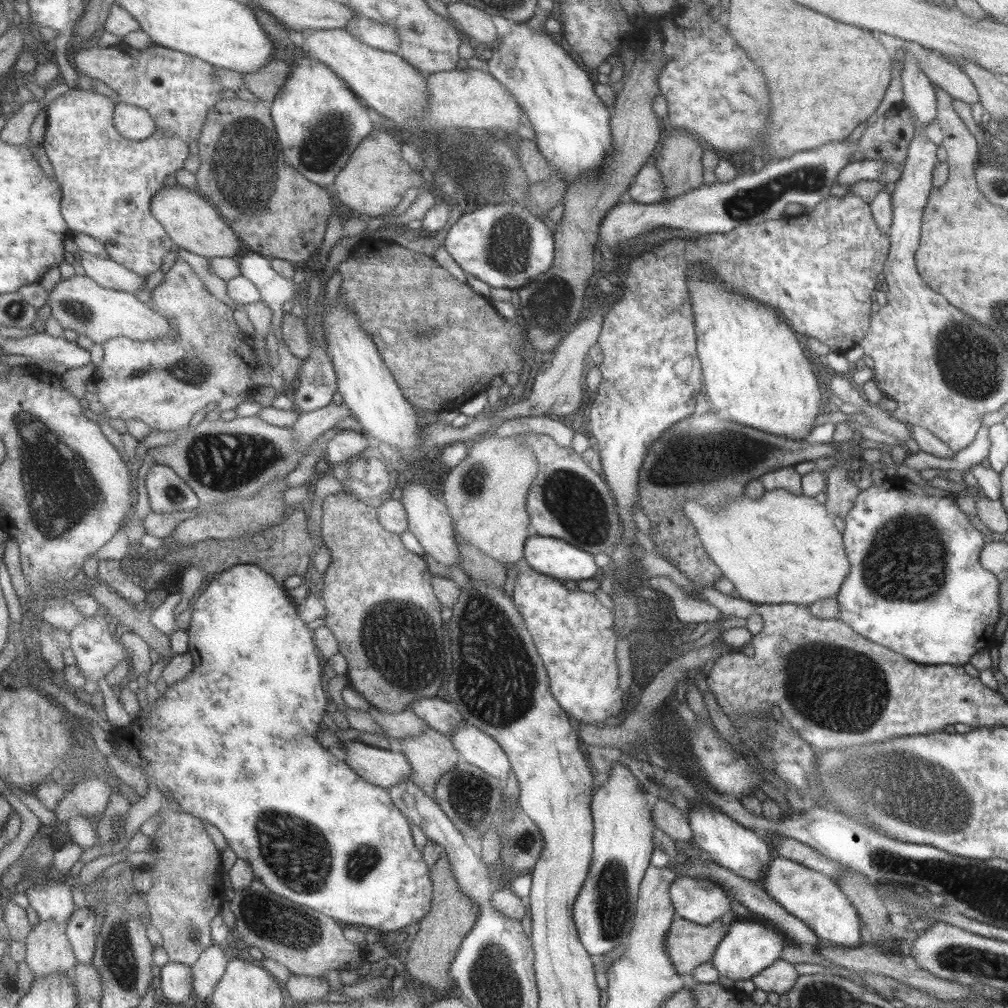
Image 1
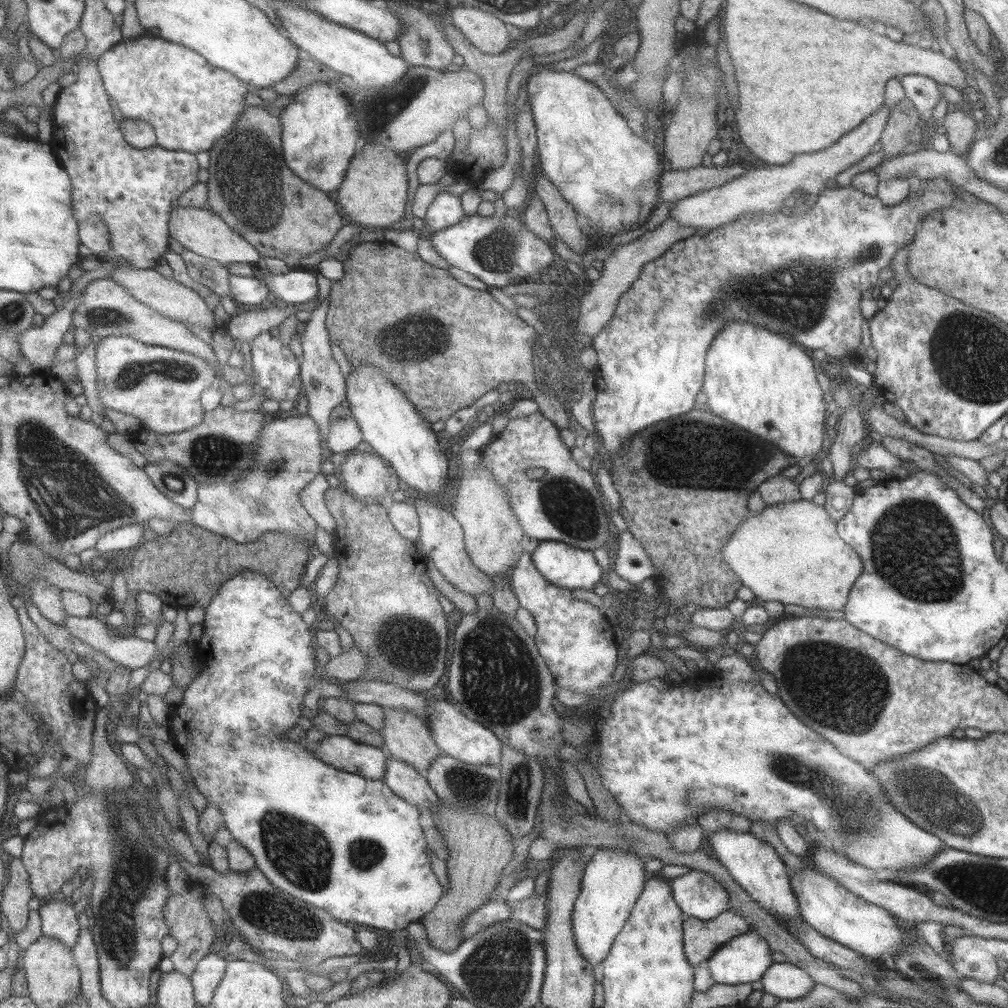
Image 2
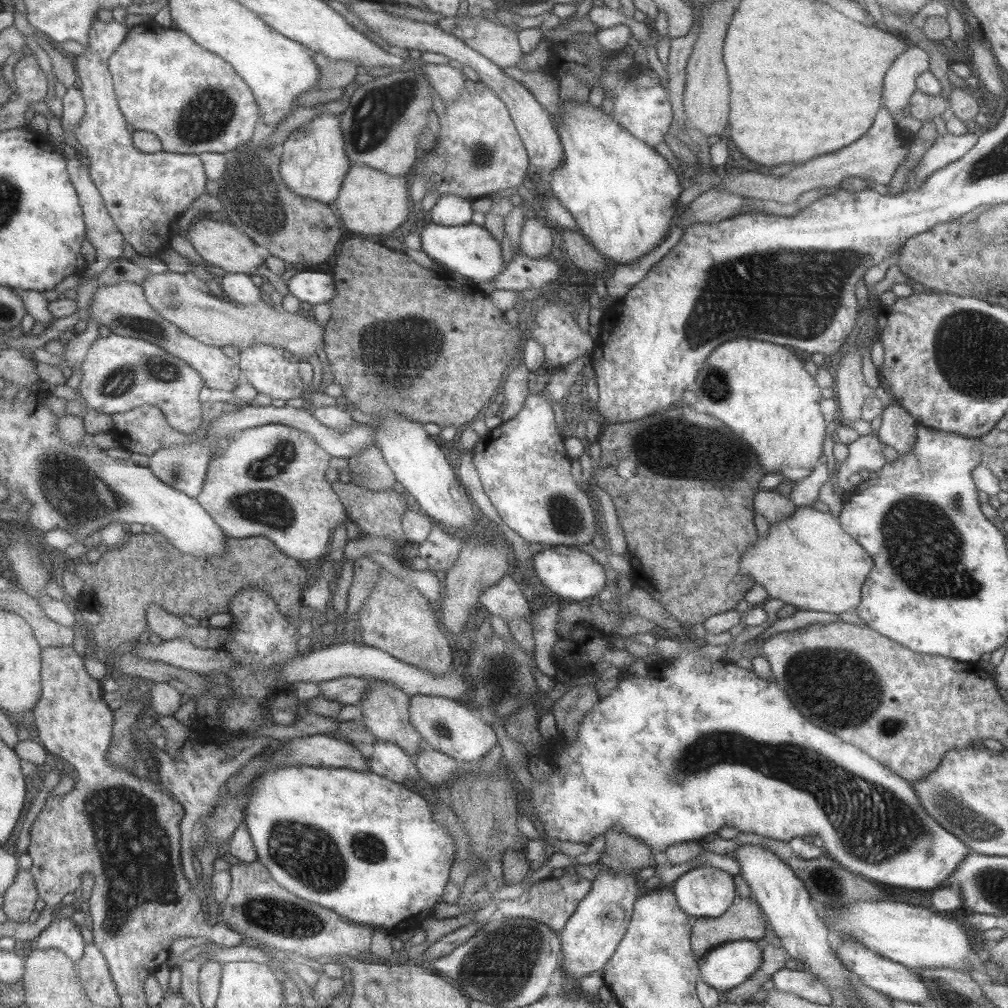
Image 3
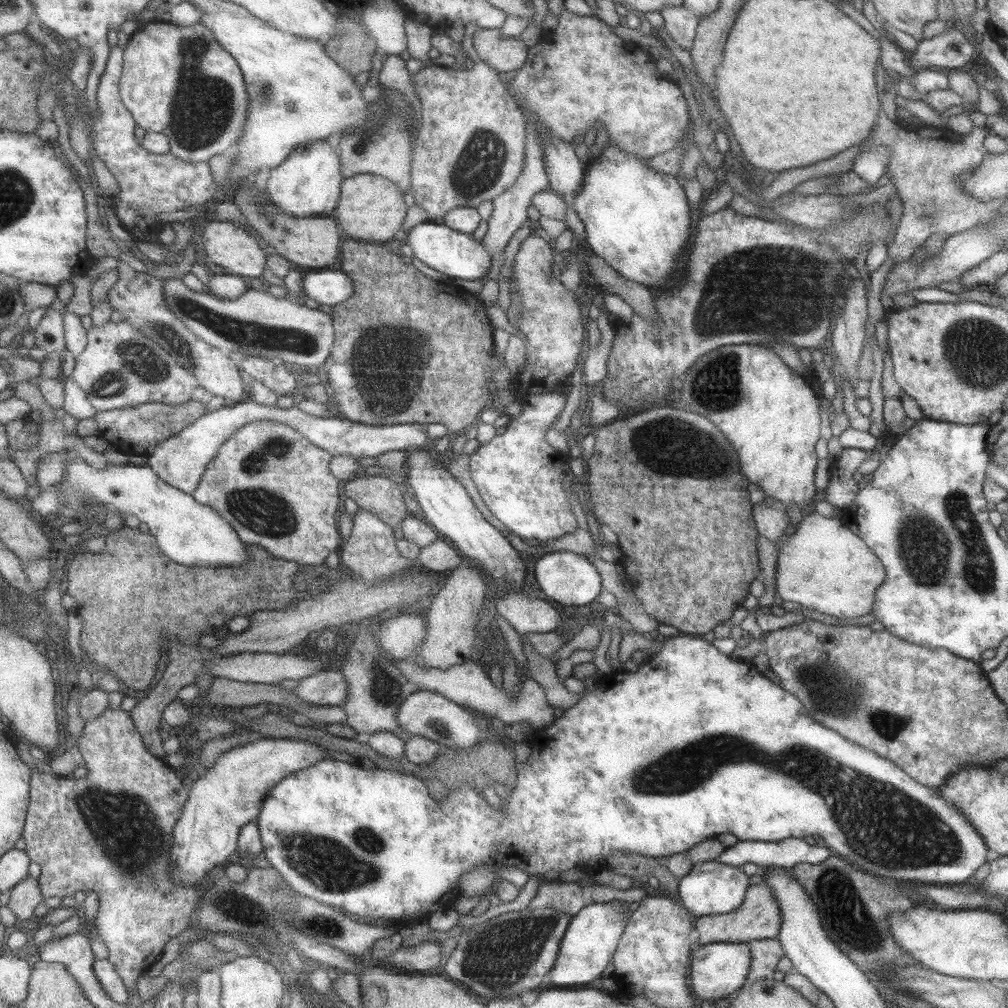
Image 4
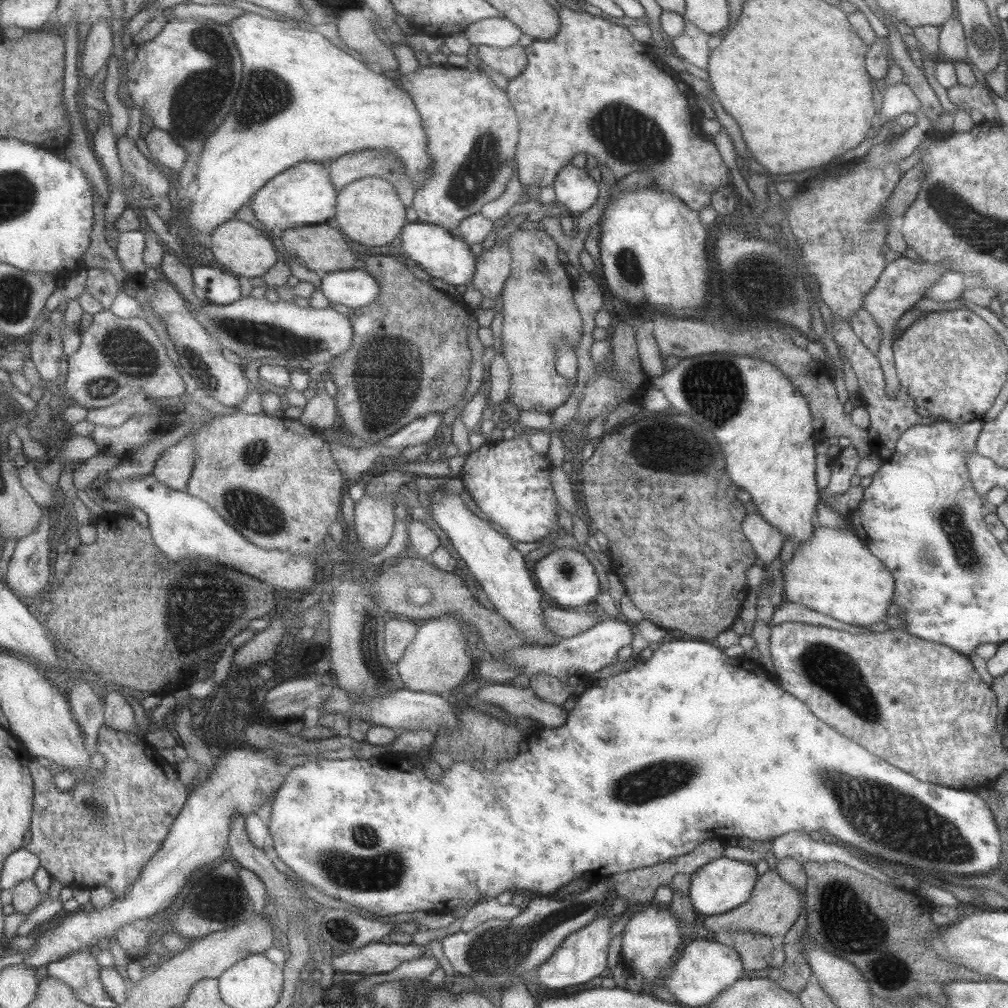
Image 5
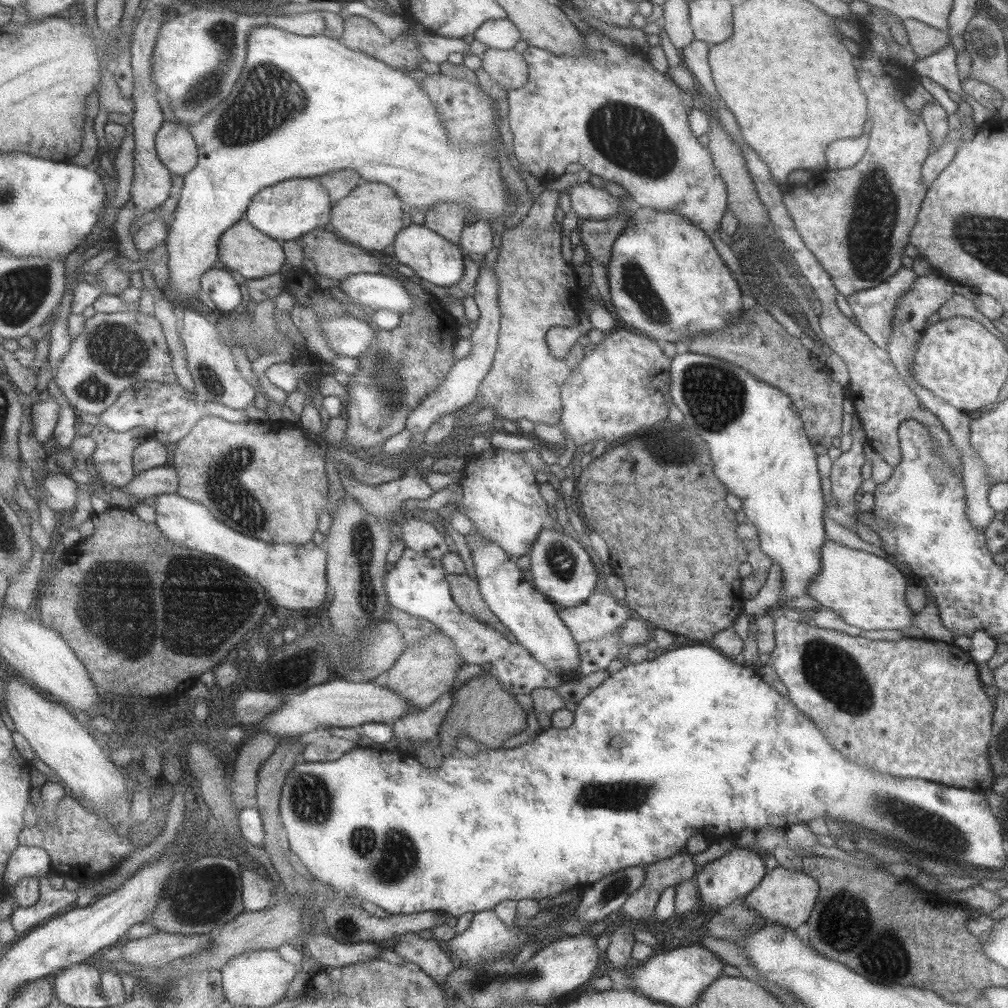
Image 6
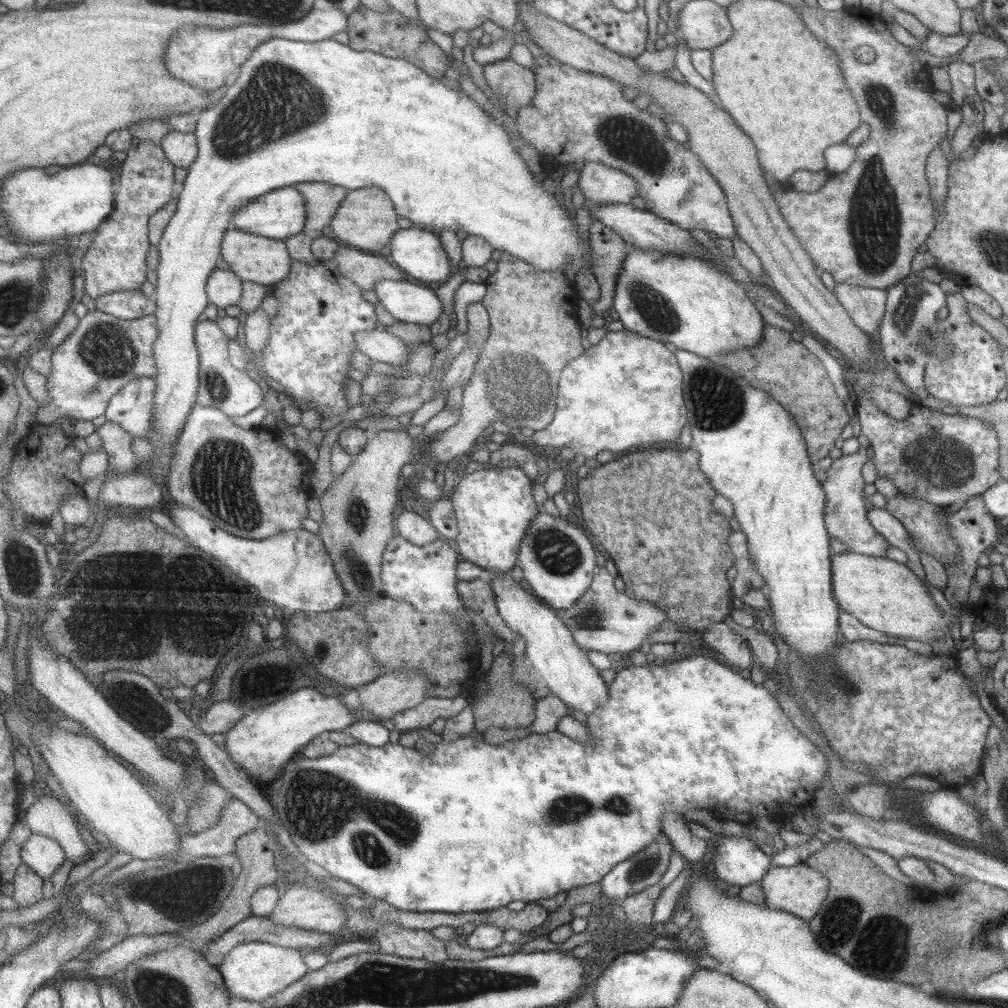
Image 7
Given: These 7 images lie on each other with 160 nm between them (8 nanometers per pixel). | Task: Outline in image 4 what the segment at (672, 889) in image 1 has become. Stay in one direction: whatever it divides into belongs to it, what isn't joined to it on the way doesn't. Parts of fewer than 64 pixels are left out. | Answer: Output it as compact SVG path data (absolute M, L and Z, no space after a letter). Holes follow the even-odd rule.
M713 860L692 865L689 872L678 879L676 892L678 902L687 909L687 912L701 917L735 910L741 904L747 887L748 876L739 870L739 867Z

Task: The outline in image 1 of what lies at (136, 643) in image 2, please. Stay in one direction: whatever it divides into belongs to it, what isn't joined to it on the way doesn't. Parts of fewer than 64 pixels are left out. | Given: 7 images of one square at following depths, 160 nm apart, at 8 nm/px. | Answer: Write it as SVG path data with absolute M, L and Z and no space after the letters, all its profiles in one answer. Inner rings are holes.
M104 610L96 616L85 618L85 621L80 623L72 632L71 649L76 658L76 666L86 676L84 689L87 693L99 692L101 690L100 680L106 678L110 672L113 672L113 669L120 662L127 661L129 664L132 662L129 649L121 640L117 642L111 636L112 633L109 624L107 624Z

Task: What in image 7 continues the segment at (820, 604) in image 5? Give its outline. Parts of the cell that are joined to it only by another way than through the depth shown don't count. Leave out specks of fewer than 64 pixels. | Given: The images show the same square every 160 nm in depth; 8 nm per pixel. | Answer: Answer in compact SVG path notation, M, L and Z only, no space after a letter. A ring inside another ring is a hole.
M855 552L831 553L830 571L832 597L840 611L855 617L867 628L927 643L933 653L951 655L956 652L941 610L906 565L885 557L863 556Z

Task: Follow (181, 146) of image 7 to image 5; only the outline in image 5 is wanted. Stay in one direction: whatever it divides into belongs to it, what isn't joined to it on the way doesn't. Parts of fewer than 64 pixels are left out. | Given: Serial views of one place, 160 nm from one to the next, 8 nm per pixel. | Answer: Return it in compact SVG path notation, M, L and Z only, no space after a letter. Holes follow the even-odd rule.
M156 127L146 136L146 145L160 164L180 172L185 166L188 152L171 137L169 132Z

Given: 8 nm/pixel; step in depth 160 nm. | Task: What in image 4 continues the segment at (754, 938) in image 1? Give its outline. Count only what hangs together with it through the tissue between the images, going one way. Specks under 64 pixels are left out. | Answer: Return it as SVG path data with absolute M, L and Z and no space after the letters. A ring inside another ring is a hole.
M711 942L699 946L699 949L693 950L690 954L687 982L689 982L691 994L697 998L698 1002L703 999L713 1001L732 996L745 986L749 962L747 943Z

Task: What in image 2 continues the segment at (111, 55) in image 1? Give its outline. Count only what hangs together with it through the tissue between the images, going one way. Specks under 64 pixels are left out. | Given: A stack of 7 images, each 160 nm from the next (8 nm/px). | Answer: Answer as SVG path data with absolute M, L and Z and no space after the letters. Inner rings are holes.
M145 33L143 36L131 38L129 40L125 40L125 42L121 44L117 44L117 46L110 48L109 52L103 54L103 56L99 58L99 71L101 71L101 75L103 75L103 81L107 92L110 94L113 100L115 100L119 110L123 114L123 117L127 119L146 120L149 124L151 124L151 126L153 126L153 128L155 128L155 132L158 136L158 145L162 148L175 151L187 151L195 154L203 150L210 152L213 150L215 142L219 142L223 136L227 136L227 134L233 130L235 121L247 108L247 106L245 106L245 102L243 101L245 100L245 96L247 96L246 81L238 78L234 73L227 72L226 69L211 65L211 62L207 61L205 56L195 52L195 50L191 50L190 48L187 48L181 44L171 43L171 41L161 38L161 36L155 37Z

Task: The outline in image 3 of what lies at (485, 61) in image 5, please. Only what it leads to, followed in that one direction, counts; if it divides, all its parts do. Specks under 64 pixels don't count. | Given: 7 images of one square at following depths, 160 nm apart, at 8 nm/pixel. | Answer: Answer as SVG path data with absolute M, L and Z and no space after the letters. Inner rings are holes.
M441 17L436 25L497 67L516 66L521 60L516 32L505 22L493 24L482 17Z

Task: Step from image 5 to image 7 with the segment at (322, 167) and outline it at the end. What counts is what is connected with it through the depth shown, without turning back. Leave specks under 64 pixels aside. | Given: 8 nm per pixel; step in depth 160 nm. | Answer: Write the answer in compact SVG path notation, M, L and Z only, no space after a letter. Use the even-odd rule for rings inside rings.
M296 185L283 187L268 192L266 195L253 199L246 206L242 206L235 211L233 226L252 232L267 238L277 240L287 240L301 230L306 228L308 221L308 210L306 196L297 188Z

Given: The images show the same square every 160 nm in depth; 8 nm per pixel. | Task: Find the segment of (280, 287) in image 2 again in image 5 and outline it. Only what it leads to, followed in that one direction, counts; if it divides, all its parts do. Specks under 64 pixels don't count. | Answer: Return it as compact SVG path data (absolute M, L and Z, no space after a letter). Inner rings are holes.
M359 268L329 272L321 276L320 290L331 305L343 304L354 309L376 299L377 283Z

